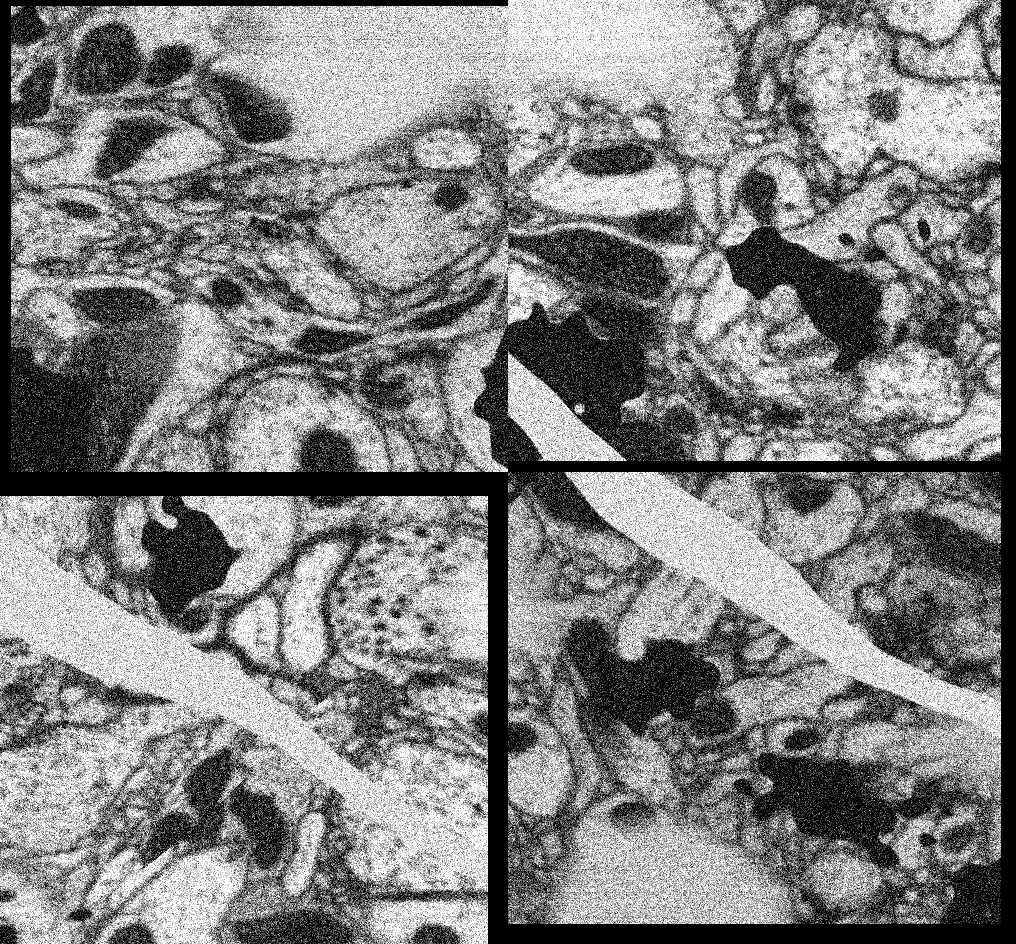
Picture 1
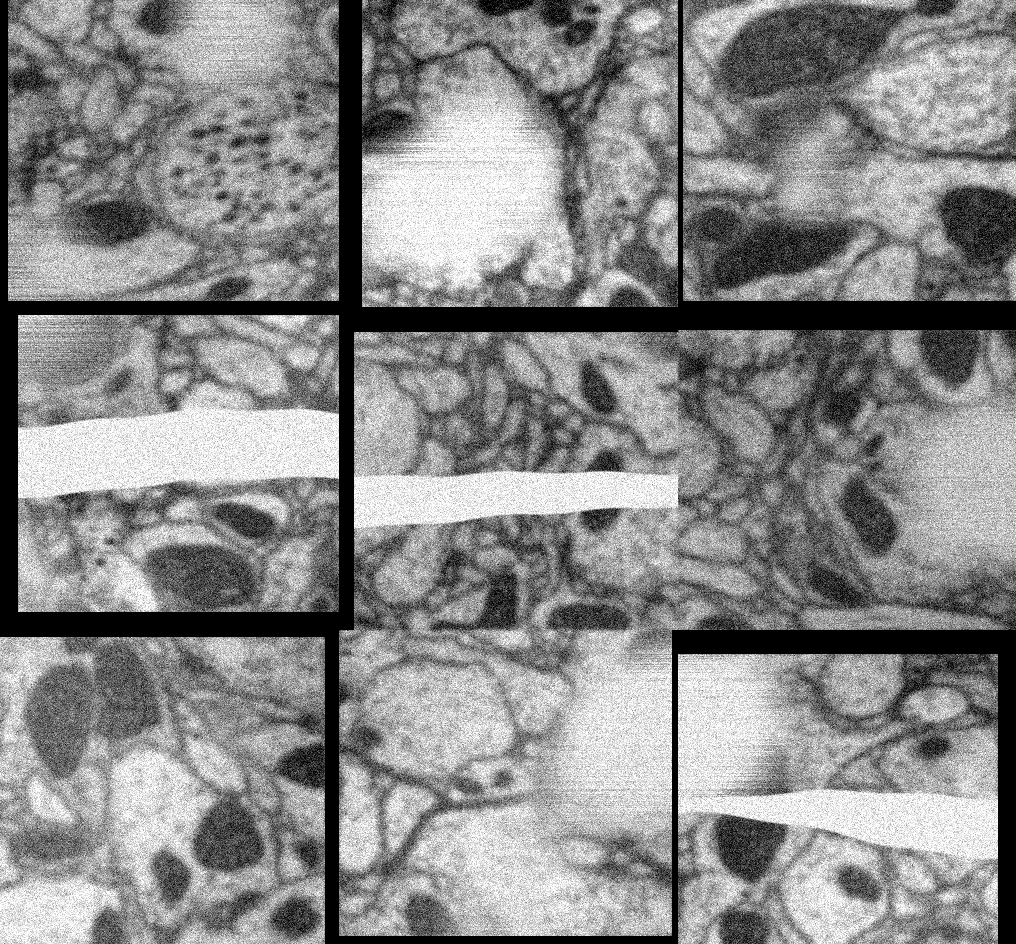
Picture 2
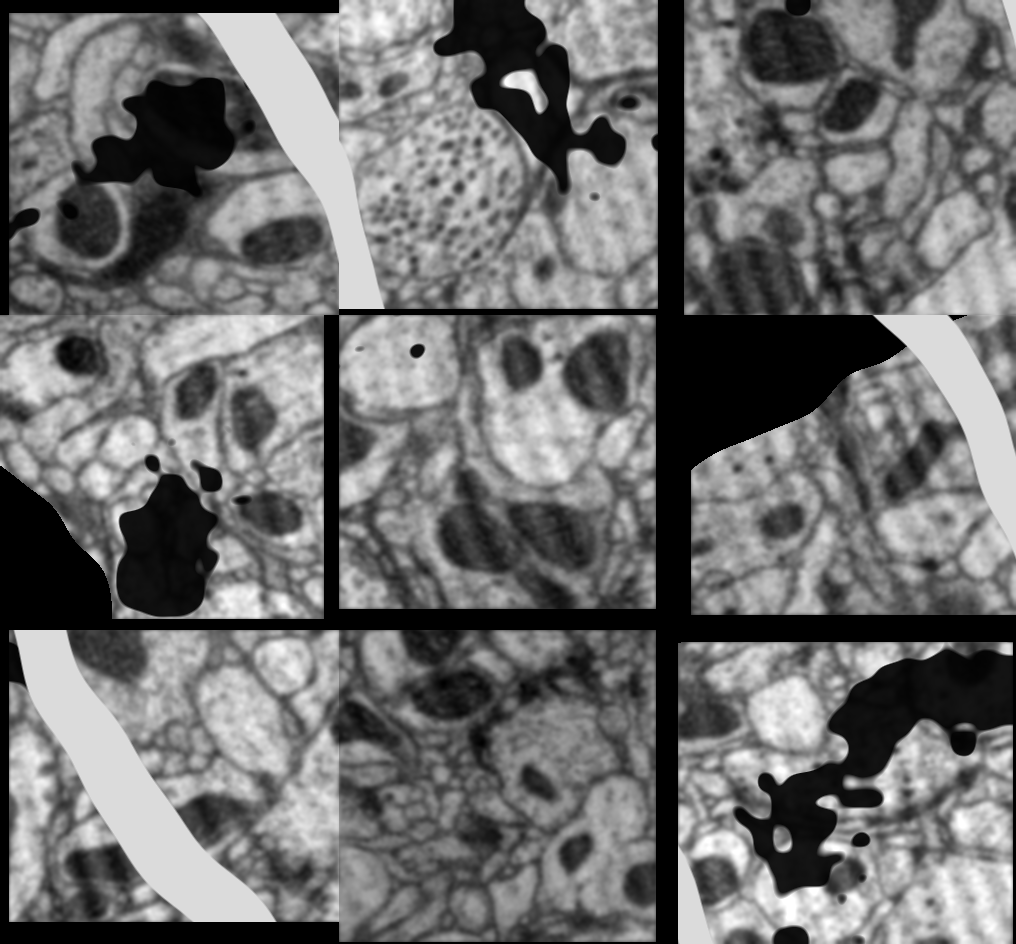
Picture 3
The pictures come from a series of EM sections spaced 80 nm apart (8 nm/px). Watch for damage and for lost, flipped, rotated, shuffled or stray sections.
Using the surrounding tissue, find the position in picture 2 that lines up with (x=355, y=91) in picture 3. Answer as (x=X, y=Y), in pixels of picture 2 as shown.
(x=896, y=18)

